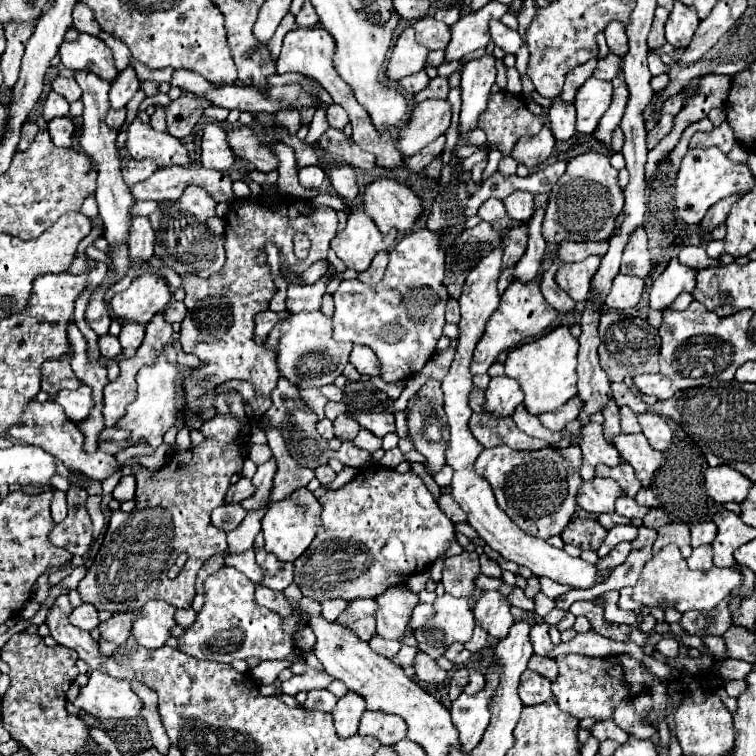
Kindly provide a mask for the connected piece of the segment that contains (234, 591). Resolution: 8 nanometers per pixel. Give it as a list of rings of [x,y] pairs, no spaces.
[[[223,566],[203,582],[203,596],[205,604],[201,612],[197,612],[195,622],[177,638],[177,648],[181,652],[197,660],[231,664],[233,660],[245,660],[249,656],[257,656],[261,660],[281,660],[295,650],[293,636],[281,630],[283,620],[269,608],[255,604],[253,582],[249,582],[243,572]]]

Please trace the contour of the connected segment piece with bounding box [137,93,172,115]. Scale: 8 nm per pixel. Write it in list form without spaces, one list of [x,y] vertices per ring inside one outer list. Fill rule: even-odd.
[[[158,93],[154,96],[151,97],[146,97],[142,103],[140,104],[139,108],[138,108],[138,112],[137,114],[139,115],[139,113],[141,111],[144,111],[147,109],[148,106],[150,105],[162,105],[162,106],[167,106],[171,103],[171,99],[169,98],[169,96],[167,94],[162,94],[162,93]]]

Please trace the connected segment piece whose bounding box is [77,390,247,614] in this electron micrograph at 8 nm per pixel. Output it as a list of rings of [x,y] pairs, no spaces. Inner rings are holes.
[[[231,390],[227,396],[231,398],[231,404],[229,404],[231,412],[217,414],[213,420],[203,424],[201,432],[205,436],[205,442],[201,446],[191,446],[185,452],[173,454],[173,458],[157,472],[149,472],[139,466],[133,466],[135,478],[137,478],[137,494],[135,494],[137,506],[129,516],[111,516],[109,530],[103,538],[101,550],[95,556],[93,566],[87,570],[87,576],[77,586],[77,592],[83,602],[89,602],[97,610],[107,610],[113,614],[139,610],[149,600],[165,600],[167,604],[177,606],[177,608],[191,608],[191,602],[195,596],[197,570],[213,554],[227,552],[225,532],[211,524],[211,512],[223,504],[223,498],[231,484],[231,476],[237,474],[239,468],[243,466],[241,452],[243,452],[245,436],[241,434],[241,426],[247,422],[247,416],[243,410],[243,398],[235,390]],[[181,552],[185,552],[189,560],[183,566],[183,572],[175,580],[169,580],[167,572],[173,566],[175,554],[181,554]]]

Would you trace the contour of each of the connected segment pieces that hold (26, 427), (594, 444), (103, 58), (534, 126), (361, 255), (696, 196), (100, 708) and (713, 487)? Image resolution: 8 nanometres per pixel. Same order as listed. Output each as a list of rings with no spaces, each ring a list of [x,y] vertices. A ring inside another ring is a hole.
[[[31,400],[25,406],[25,410],[23,410],[21,424],[11,426],[9,434],[11,434],[11,438],[15,438],[15,440],[19,440],[23,444],[31,444],[31,446],[43,448],[45,452],[53,454],[55,458],[61,458],[67,468],[79,470],[79,472],[83,472],[85,476],[89,476],[93,480],[105,480],[115,470],[115,466],[117,466],[115,458],[105,454],[105,452],[97,450],[93,456],[85,454],[85,450],[83,450],[83,434],[79,432],[79,428],[73,422],[67,420],[67,416],[61,410],[61,406],[51,402],[51,400],[43,402],[43,404],[37,402],[37,400]]]
[[[589,422],[581,428],[577,444],[582,451],[579,474],[584,481],[592,480],[595,477],[597,464],[602,463],[615,467],[622,461],[617,448],[603,438],[603,428],[597,422]]]
[[[81,34],[75,42],[65,42],[59,48],[59,56],[65,68],[81,70],[87,68],[91,62],[91,70],[99,74],[103,80],[113,82],[119,76],[111,50],[97,36]]]
[[[499,90],[497,94],[489,94],[487,108],[483,110],[477,126],[487,134],[489,150],[499,150],[501,154],[507,156],[507,154],[511,154],[511,150],[515,148],[519,138],[539,134],[539,130],[545,126],[545,122],[547,122],[545,116],[535,116],[527,110],[527,102],[523,96],[511,94],[509,90]]]
[[[365,212],[349,214],[347,228],[331,240],[331,248],[347,268],[365,272],[379,252],[389,252],[395,246],[397,230],[383,236],[375,222]]]
[[[719,148],[689,150],[677,172],[677,212],[685,224],[699,224],[705,212],[725,196],[745,194],[755,186],[755,176],[749,172],[747,164],[735,164]]]
[[[101,672],[89,676],[89,684],[79,690],[73,704],[97,718],[131,718],[141,712],[141,700],[131,686]]]
[[[717,466],[705,472],[707,494],[719,504],[743,502],[751,486],[753,484],[749,482],[749,478],[745,478],[741,472],[733,470],[731,466]]]

